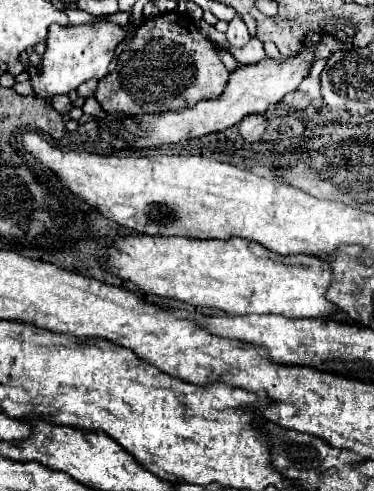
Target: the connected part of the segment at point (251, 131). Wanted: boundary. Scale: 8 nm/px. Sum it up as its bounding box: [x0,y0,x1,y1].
[238,115,266,143]

